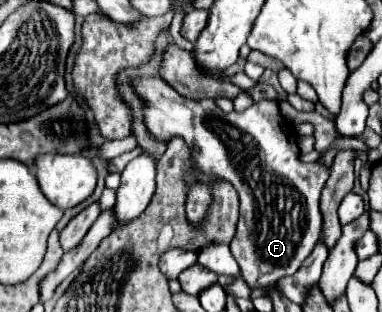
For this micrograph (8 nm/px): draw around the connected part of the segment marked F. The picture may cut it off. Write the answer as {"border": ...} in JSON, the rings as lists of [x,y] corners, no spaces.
{"border":[[[138,78],[134,80],[138,94],[146,100],[144,122],[148,130],[158,140],[170,140],[172,136],[180,136],[192,148],[192,156],[196,158],[196,166],[206,174],[216,174],[236,188],[240,196],[240,220],[236,228],[236,236],[232,238],[232,254],[240,264],[242,278],[252,286],[274,284],[282,276],[294,274],[304,258],[312,252],[314,244],[322,234],[322,214],[320,214],[320,192],[324,182],[328,180],[328,168],[320,168],[316,162],[302,162],[300,148],[296,146],[294,126],[280,114],[278,102],[260,100],[254,102],[244,112],[224,114],[214,100],[190,100],[180,96],[172,86],[168,86],[162,78]]]}

